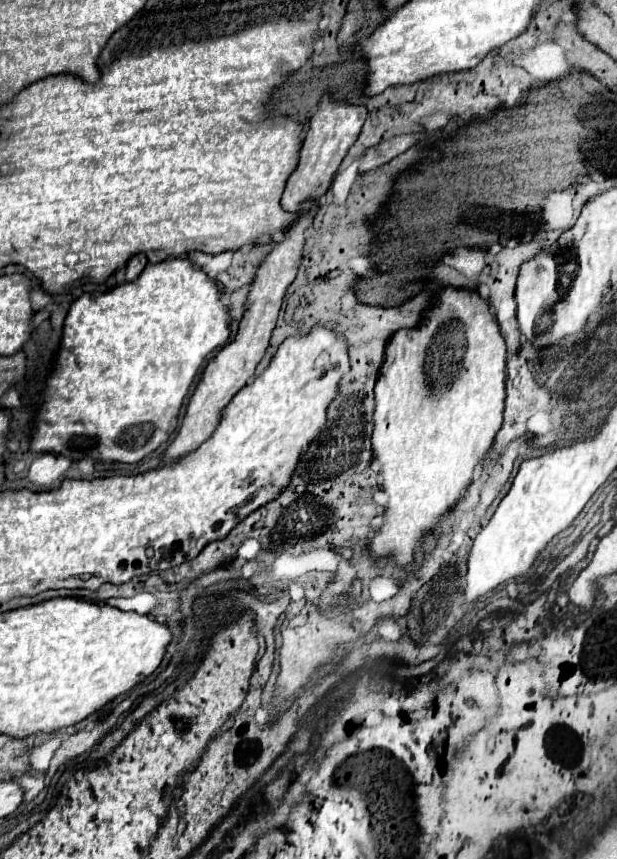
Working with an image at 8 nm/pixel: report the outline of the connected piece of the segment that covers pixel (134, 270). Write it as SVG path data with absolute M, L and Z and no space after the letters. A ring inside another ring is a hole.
M135 254L129 262L127 262L127 280L133 282L145 268L147 264L147 256L145 254Z

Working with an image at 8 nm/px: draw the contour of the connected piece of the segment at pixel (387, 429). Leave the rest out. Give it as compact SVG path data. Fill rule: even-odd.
M445 286L439 294L439 300L433 304L433 310L429 310L429 314L425 314L425 318L421 320L421 326L415 326L415 330L397 330L397 334L393 334L393 338L389 338L387 346L385 346L385 362L381 366L381 374L377 378L375 384L375 428L373 428L373 452L375 458L383 464L381 466L381 488L385 490L385 494L389 496L389 502L385 506L385 514L383 514L383 524L379 526L377 534L371 540L371 550L381 556L381 558L393 558L399 566L407 566L413 562L413 552L419 548L421 538L431 532L431 528L435 526L435 522L439 522L439 518L443 518L461 498L461 494L465 492L465 488L471 484L473 480L473 470L479 462L485 460L485 454L489 452L501 422L503 422L503 402L505 402L505 360L507 360L507 350L505 350L505 340L501 336L499 324L489 308L489 302L485 298L479 296L477 290L465 290L465 288L453 288L453 286Z

